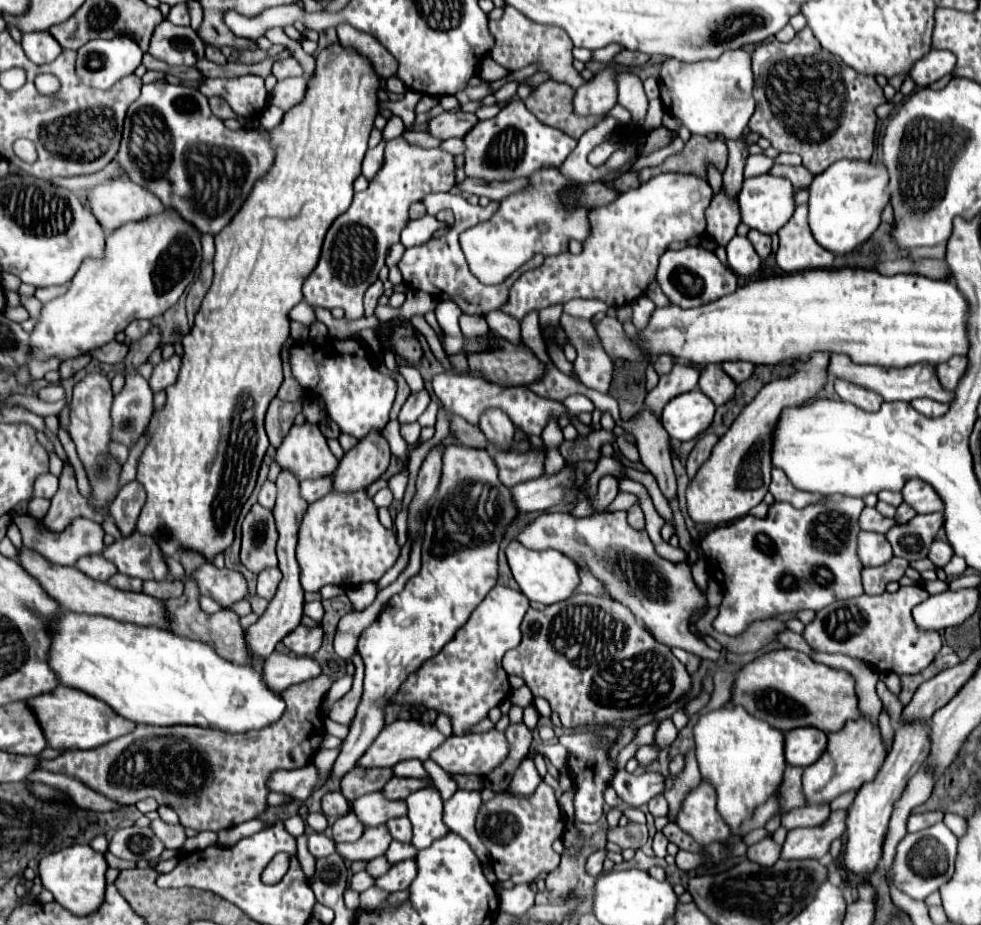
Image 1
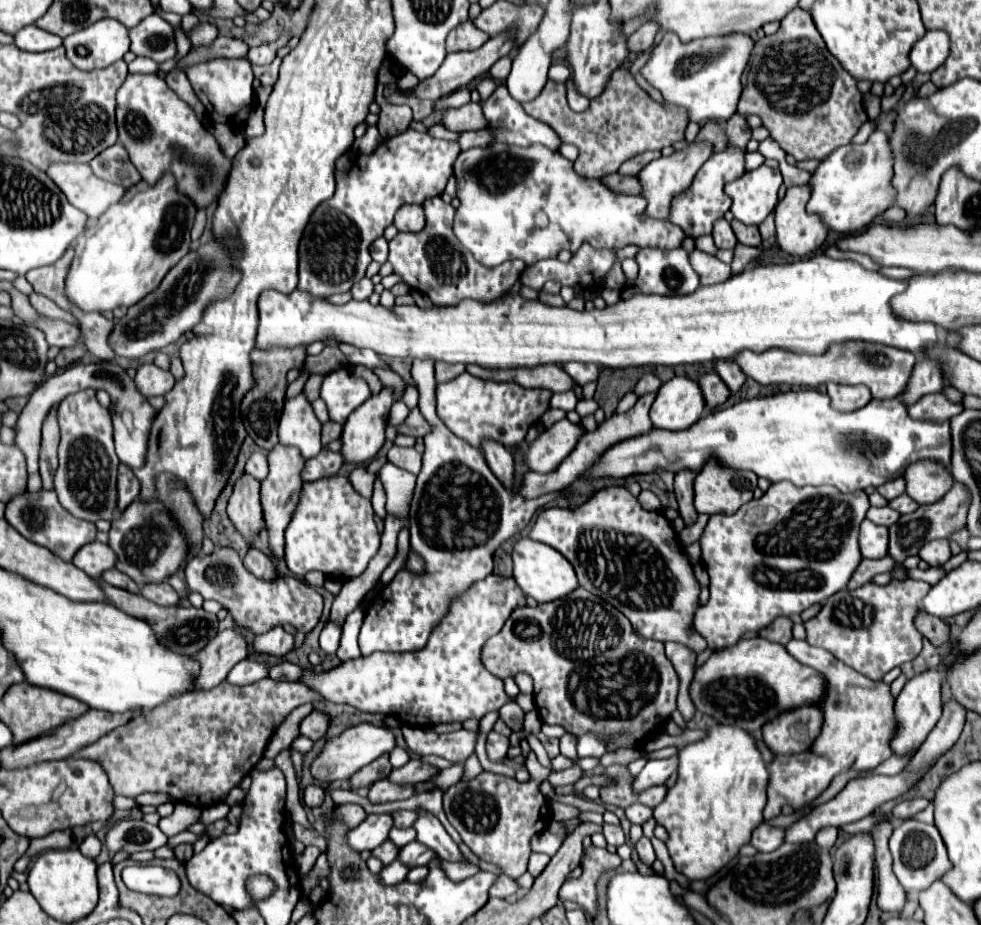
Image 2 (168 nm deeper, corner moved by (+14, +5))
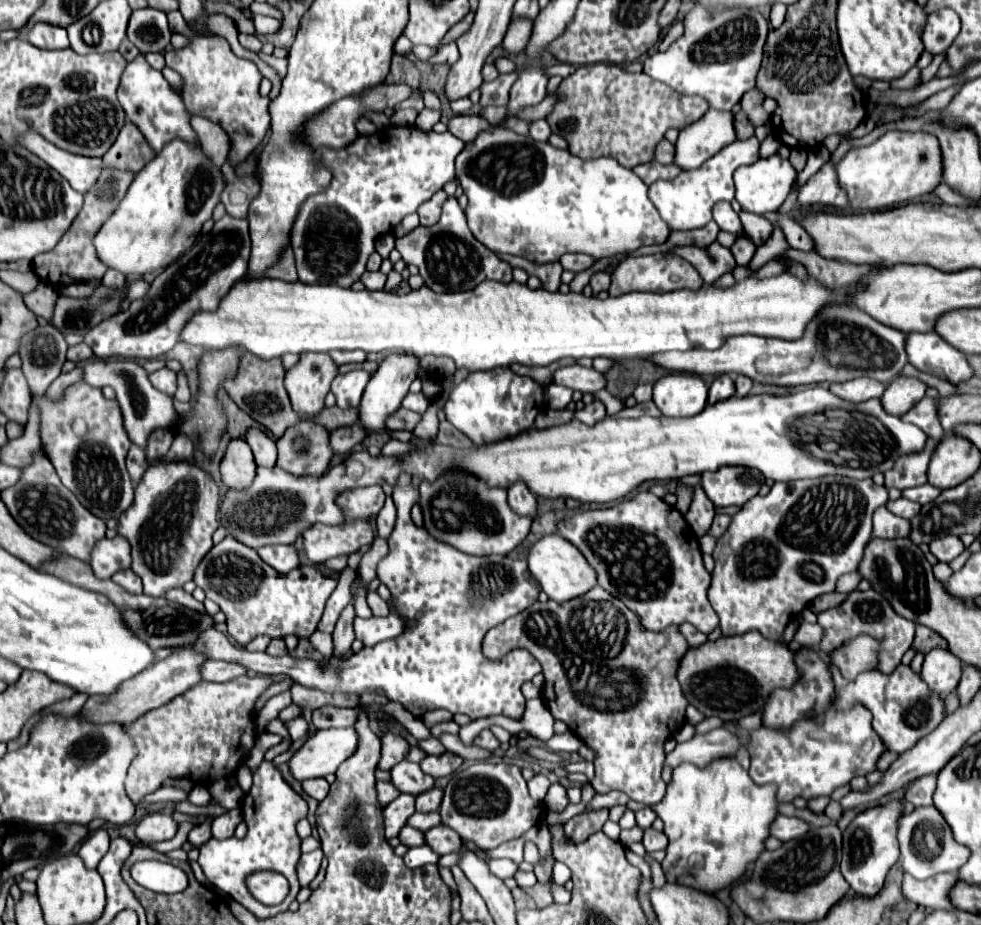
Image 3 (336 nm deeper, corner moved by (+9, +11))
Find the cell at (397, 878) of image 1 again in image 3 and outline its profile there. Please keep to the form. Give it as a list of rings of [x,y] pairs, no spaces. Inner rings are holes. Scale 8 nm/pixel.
[[[443,824],[427,830],[425,840],[427,840],[427,846],[431,846],[439,856],[449,854],[449,852],[457,852],[463,846],[461,836],[455,830],[451,830],[449,826],[443,826]]]

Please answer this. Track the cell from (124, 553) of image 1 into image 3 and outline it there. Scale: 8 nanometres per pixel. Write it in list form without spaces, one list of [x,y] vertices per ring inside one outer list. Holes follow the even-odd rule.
[[[163,462],[149,466],[139,486],[135,488],[133,506],[119,518],[119,534],[131,544],[133,566],[131,570],[143,580],[143,592],[147,596],[165,596],[169,588],[183,588],[185,582],[193,580],[195,568],[201,558],[213,546],[213,532],[217,530],[217,508],[219,508],[219,486],[205,470],[189,462]]]

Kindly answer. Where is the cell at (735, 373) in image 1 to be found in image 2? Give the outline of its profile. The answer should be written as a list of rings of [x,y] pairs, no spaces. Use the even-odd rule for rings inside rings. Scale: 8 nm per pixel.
[[[716,362],[716,364],[714,364],[714,370],[716,370],[716,374],[724,380],[724,384],[726,384],[732,392],[740,390],[740,386],[742,386],[744,380],[746,380],[744,372],[740,370],[740,366],[738,366],[736,362]]]

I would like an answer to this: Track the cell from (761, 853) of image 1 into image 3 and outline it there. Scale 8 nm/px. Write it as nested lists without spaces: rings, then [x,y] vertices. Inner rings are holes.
[[[779,814],[775,818],[775,822],[771,824],[771,836],[779,838],[781,842],[787,842],[787,840],[803,836],[809,828],[811,828],[811,824],[801,818],[789,818],[789,816]]]

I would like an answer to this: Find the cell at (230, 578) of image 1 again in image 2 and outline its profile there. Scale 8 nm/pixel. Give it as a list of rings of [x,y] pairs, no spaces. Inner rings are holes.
[[[216,548],[208,556],[194,556],[186,564],[186,582],[190,590],[202,594],[202,598],[216,600],[234,616],[236,624],[252,630],[254,634],[268,632],[276,624],[292,624],[298,632],[308,634],[320,620],[322,614],[322,596],[302,580],[294,576],[280,576],[278,580],[256,580],[248,570],[244,570],[242,560],[232,548]]]

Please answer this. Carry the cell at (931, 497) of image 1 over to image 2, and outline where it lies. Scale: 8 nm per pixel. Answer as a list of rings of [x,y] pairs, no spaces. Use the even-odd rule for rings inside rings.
[[[916,462],[912,466],[908,466],[908,470],[904,472],[904,480],[906,480],[906,494],[920,504],[932,504],[936,500],[940,500],[954,484],[952,476],[948,470],[944,470],[944,466],[936,466],[936,462]]]

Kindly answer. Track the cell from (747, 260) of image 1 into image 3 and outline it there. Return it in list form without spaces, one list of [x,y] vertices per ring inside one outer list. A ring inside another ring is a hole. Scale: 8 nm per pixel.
[[[717,202],[713,206],[713,220],[719,224],[721,230],[725,232],[733,232],[737,234],[741,230],[741,220],[737,216],[737,212],[731,208],[729,202]]]

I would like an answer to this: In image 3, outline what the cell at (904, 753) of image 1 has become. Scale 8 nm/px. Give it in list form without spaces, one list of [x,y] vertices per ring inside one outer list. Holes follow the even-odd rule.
[[[933,648],[923,662],[921,678],[937,692],[947,694],[957,688],[963,662],[945,648]]]

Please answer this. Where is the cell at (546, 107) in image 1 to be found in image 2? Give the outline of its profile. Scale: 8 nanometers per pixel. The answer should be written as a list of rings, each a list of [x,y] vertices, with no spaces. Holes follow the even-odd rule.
[[[618,68],[612,74],[604,94],[594,98],[586,112],[578,114],[570,110],[566,102],[566,84],[552,80],[546,82],[544,90],[532,102],[522,104],[522,108],[532,118],[552,126],[562,142],[574,144],[580,150],[580,156],[574,162],[574,170],[582,178],[602,178],[606,174],[618,172],[620,164],[632,156],[638,156],[646,150],[662,150],[672,146],[676,140],[684,138],[688,124],[684,110],[676,106],[664,108],[654,102],[624,68]]]

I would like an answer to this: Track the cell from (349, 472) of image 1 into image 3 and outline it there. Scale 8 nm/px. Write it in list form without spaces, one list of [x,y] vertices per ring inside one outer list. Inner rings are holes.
[[[389,354],[381,360],[377,372],[371,376],[365,392],[363,392],[363,400],[359,404],[359,410],[361,410],[361,424],[365,426],[365,430],[369,432],[381,432],[385,428],[385,420],[389,414],[393,414],[403,398],[407,396],[409,392],[409,386],[411,382],[417,378],[419,374],[419,358],[413,356],[413,354]]]

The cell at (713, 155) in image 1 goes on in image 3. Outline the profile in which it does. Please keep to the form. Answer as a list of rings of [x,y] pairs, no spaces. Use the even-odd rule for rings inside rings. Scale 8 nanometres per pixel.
[[[739,110],[735,114],[735,132],[737,132],[739,140],[747,140],[747,138],[751,138],[755,134],[755,126],[749,122],[749,118],[747,118],[747,114],[743,110]]]

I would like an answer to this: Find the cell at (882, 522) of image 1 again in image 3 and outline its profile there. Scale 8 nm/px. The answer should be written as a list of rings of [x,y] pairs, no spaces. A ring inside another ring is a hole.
[[[901,498],[901,500],[895,500],[895,502],[889,500],[885,506],[887,506],[891,512],[895,512],[897,516],[901,516],[901,518],[913,518],[913,516],[917,516],[919,510],[921,510],[921,504],[911,502],[911,500],[907,500],[907,498]]]

